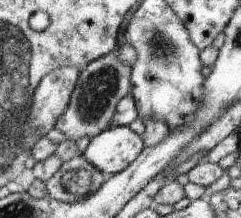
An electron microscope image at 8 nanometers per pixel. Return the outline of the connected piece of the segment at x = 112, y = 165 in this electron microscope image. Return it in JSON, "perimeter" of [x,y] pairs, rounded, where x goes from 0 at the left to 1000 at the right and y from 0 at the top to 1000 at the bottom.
{"perimeter":[[[498,578],[456,583],[386,633],[344,711],[415,784],[469,807],[539,766],[598,683],[589,619],[556,610],[531,578]]]}

